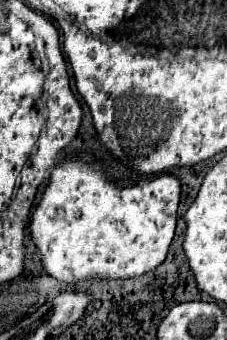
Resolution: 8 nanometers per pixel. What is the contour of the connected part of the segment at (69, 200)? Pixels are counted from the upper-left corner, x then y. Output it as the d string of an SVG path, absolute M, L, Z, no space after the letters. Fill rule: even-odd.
M90 155L66 157L52 171L50 185L30 217L30 235L46 271L62 283L76 283L88 277L138 277L156 269L166 259L176 229L178 201L180 183L172 175L140 179L134 185L116 185L96 163L92 163Z

